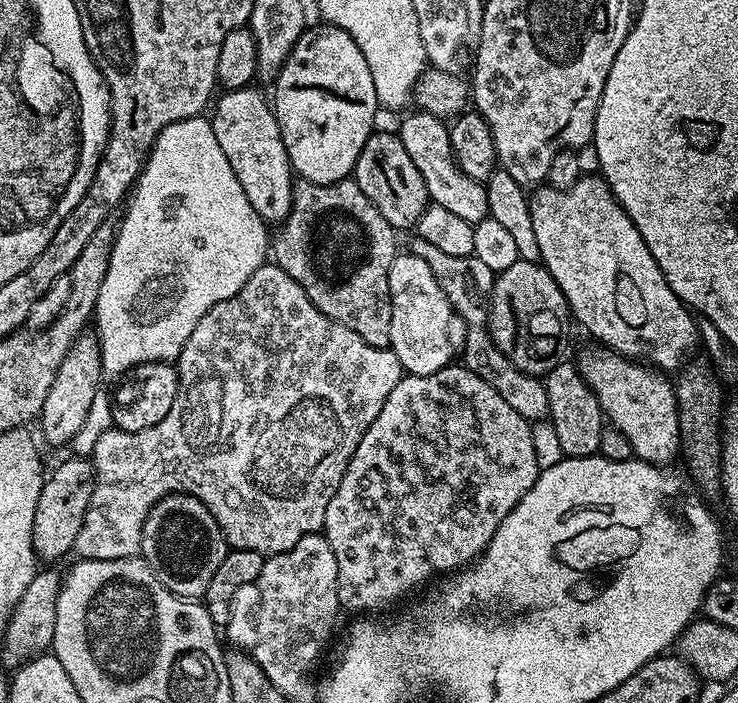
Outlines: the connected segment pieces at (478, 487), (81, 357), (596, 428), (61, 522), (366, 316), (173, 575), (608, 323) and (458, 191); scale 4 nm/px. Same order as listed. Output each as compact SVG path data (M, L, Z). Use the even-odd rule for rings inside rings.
M453 362L447 368L438 370L434 374L425 376L403 375L390 390L390 398L378 410L378 418L370 422L362 442L358 442L358 450L350 458L350 466L346 466L346 474L342 474L342 482L338 482L338 490L334 498L330 498L330 506L326 506L326 518L322 534L330 542L330 550L334 550L334 562L338 562L338 598L341 609L348 608L352 614L372 614L375 608L384 608L387 604L392 604L395 600L403 598L407 592L415 590L419 584L427 582L431 576L436 576L439 572L452 574L457 570L469 565L481 552L494 534L498 526L502 526L502 520L518 502L522 502L522 496L534 486L534 482L540 476L540 467L534 454L534 443L532 439L533 425L518 410L514 410L502 399L502 394L494 390L494 386L486 386L478 374L474 374L469 368Z
M81 334L74 342L58 366L58 374L54 378L54 386L50 386L50 394L46 394L46 402L42 402L42 410L38 417L40 432L48 444L71 445L72 440L82 430L90 410L96 405L96 397L101 395L100 380L105 379L100 361L100 341L92 334Z
M561 362L543 377L548 395L548 416L556 431L558 444L569 456L594 456L599 453L602 442L602 430L606 426L606 417L600 408L594 390L584 380L575 363Z
M78 455L71 459L62 461L52 473L47 473L38 496L37 510L34 511L33 550L41 561L60 560L75 549L78 530L82 530L94 494L96 470L91 459Z
M297 179L292 185L292 210L277 232L280 233L277 236L275 233L270 244L271 255L275 263L286 270L286 274L290 274L302 290L306 290L306 298L310 298L310 302L314 302L324 316L354 330L354 334L370 342L370 346L387 348L392 317L388 267L398 255L398 232L390 222L386 222L386 218L382 218L382 214L378 214L374 202L362 194L355 179L339 180L333 184L315 184Z
M170 492L160 499L142 526L140 556L152 567L162 586L169 588L175 596L203 597L206 586L210 586L210 578L214 578L214 570L222 566L222 558L226 558L229 550L230 545L214 514L187 492Z
M581 175L580 180L574 182L574 186L570 186L566 190L558 190L551 186L540 186L531 193L530 203L532 206L532 217L534 218L534 234L538 237L540 260L544 267L547 268L548 273L554 278L554 282L558 282L558 286L568 303L568 311L571 319L575 323L577 320L596 339L593 341L597 345L611 348L613 352L617 352L619 356L627 356L629 360L647 362L651 367L665 374L675 373L685 363L686 357L684 355L695 344L698 344L697 317L693 315L687 304L682 303L678 298L678 294L674 294L674 290L670 290L670 286L666 282L666 278L662 274L658 262L654 262L654 254L650 254L650 250L646 246L642 234L634 226L634 222L626 214L626 210L614 198L614 194L605 180L599 175Z
M413 111L413 116L408 116L400 124L398 135L402 146L406 146L406 154L414 161L414 166L418 166L418 174L422 174L422 182L426 182L429 201L438 206L446 206L446 210L458 214L458 218L466 218L466 222L478 225L483 220L489 219L488 215L488 190L481 181L470 178L462 174L462 170L456 164L456 159L450 146L449 125L441 117L430 114L429 112Z

